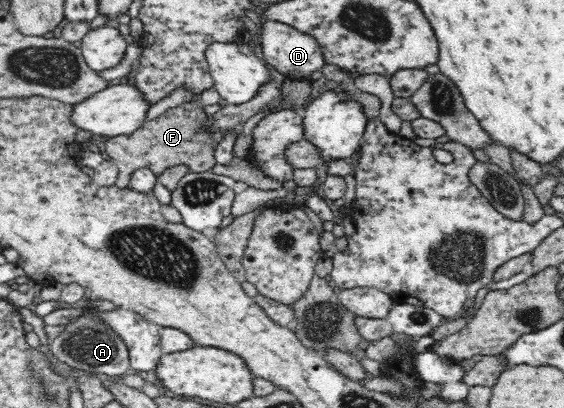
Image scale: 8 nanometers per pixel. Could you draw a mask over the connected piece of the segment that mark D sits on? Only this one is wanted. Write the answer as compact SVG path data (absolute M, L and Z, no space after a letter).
M262 21L260 31L260 47L265 61L286 77L305 79L311 77L314 71L321 71L325 64L323 52L310 34L298 31L286 23L277 21Z

